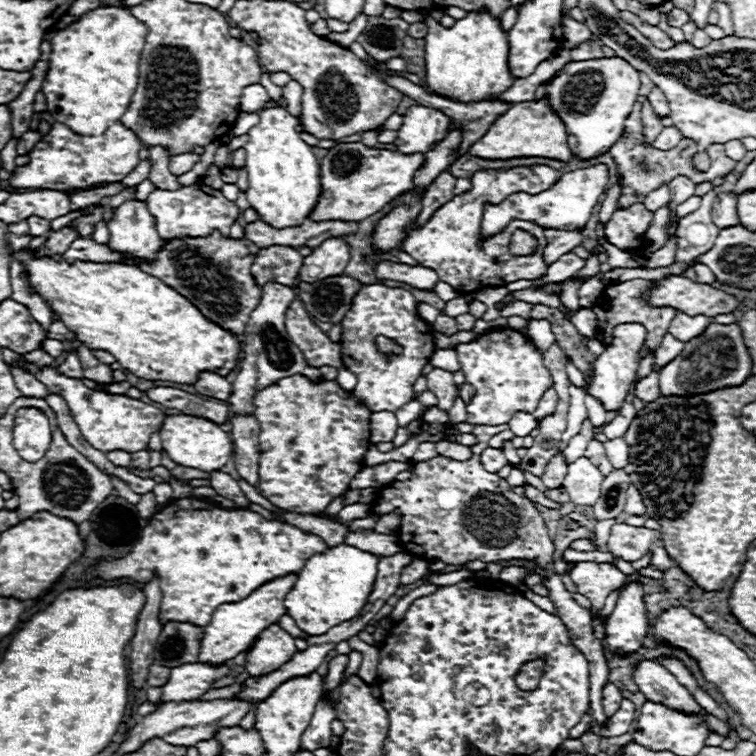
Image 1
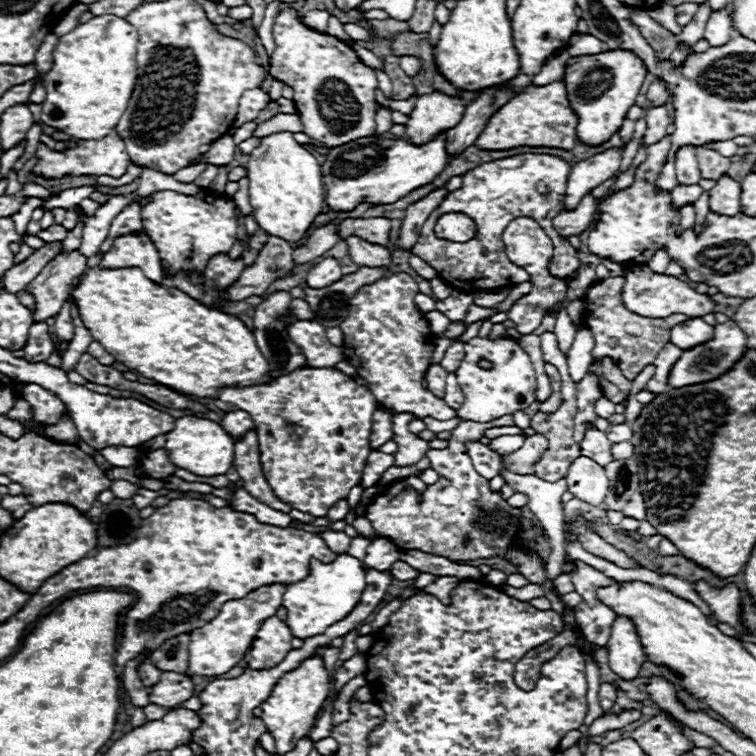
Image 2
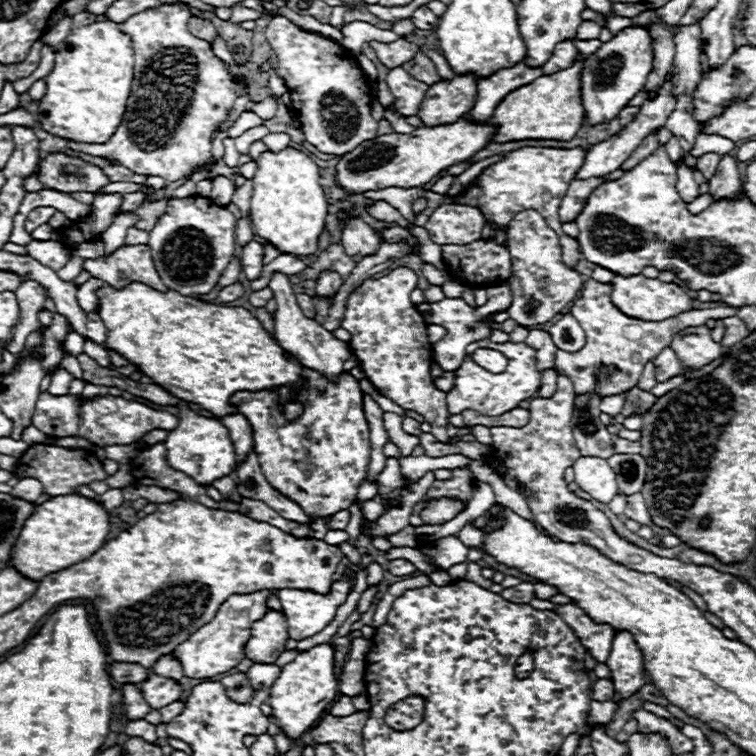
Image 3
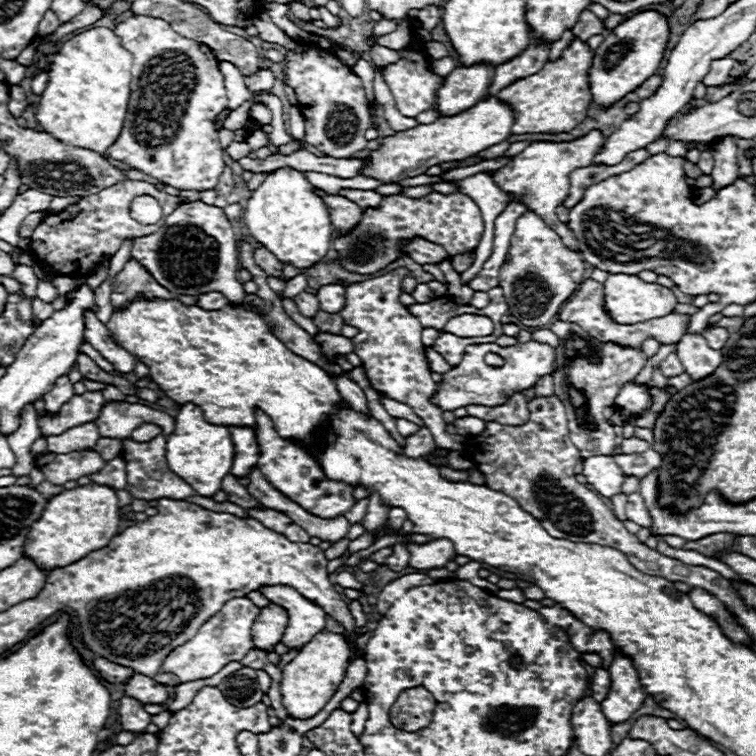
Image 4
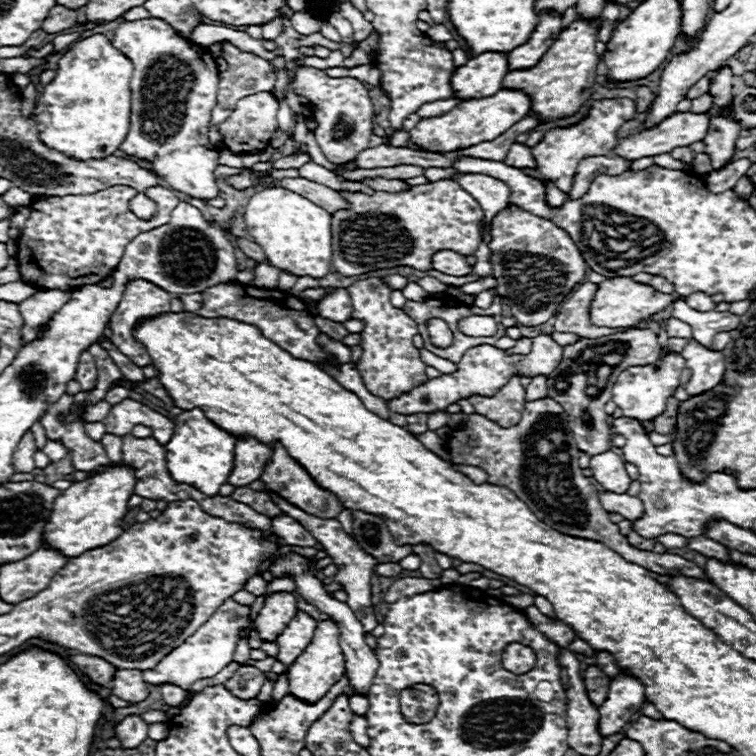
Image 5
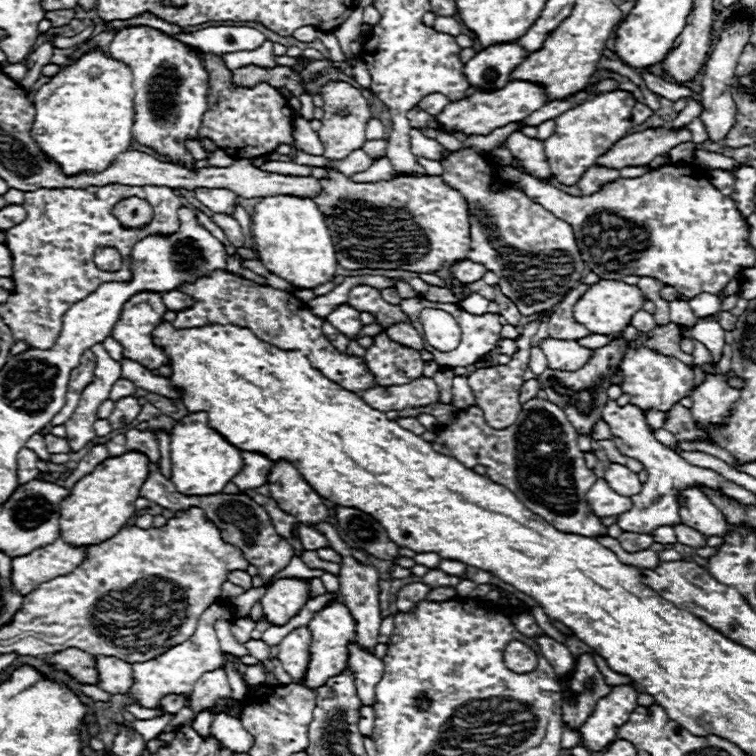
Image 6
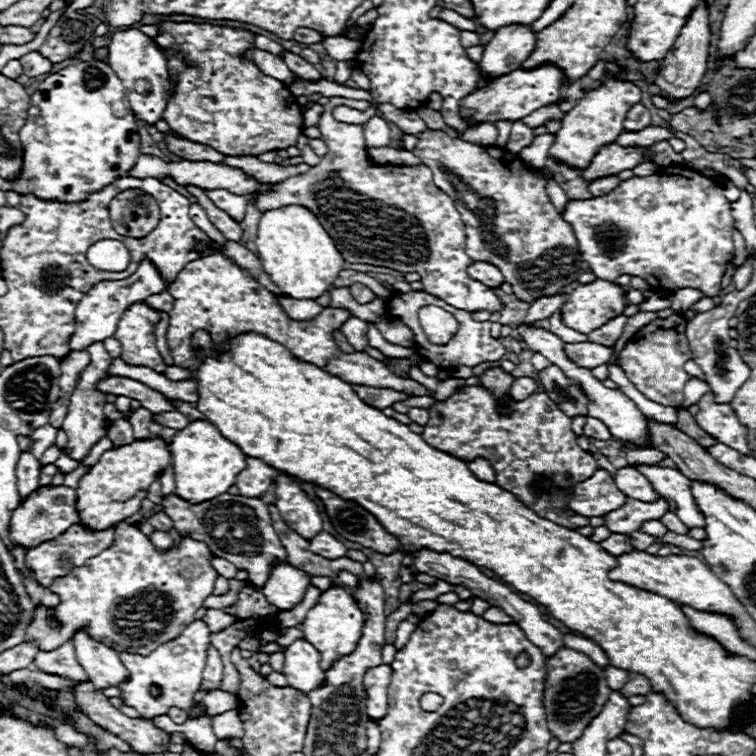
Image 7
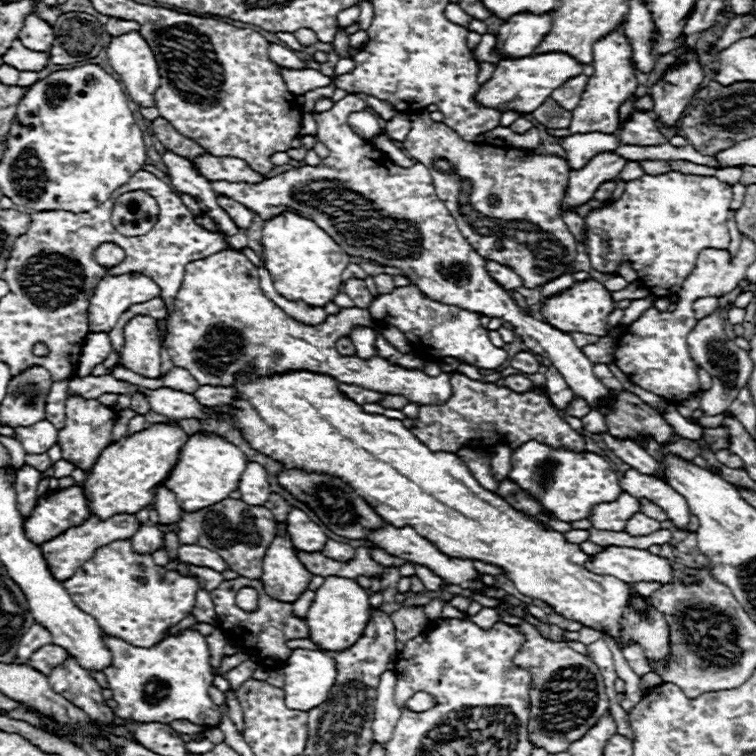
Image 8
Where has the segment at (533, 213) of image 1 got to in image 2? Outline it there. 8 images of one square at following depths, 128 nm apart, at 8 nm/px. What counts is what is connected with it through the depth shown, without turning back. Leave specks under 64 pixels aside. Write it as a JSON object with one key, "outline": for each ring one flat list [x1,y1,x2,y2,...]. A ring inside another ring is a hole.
{"outline":[[606,150,598,156,592,156,588,160,582,160,570,168,570,176,566,182,566,194,564,194,564,210,574,210,580,200,592,192,596,186,612,178,620,168,622,152,618,150]]}

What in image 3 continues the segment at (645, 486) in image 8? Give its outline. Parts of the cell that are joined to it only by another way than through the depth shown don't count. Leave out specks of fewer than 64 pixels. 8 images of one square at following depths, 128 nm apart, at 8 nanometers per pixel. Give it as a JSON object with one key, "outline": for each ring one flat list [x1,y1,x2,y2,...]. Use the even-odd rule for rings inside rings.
{"outline":[[582,456,578,462,574,462,574,482,588,492,594,500,598,502,610,502,616,492,616,474,610,470,608,462,602,458,592,458,592,456]]}

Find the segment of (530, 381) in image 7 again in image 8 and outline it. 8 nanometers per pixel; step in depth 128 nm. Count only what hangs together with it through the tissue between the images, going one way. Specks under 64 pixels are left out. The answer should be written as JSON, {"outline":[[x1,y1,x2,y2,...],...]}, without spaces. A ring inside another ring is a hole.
{"outline":[[522,374,508,376,504,382,506,382,506,388,510,388,514,392,528,392,528,390,532,390,532,382,526,376,522,376]]}

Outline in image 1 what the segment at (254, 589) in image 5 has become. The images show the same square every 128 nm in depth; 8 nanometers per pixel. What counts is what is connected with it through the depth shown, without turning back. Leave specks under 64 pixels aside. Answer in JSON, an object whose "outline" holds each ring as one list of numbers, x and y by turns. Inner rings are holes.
{"outline":[[334,546,324,554,314,554,302,568,294,590,286,596,286,610,296,626,310,636,326,634,326,630,354,618,366,606,378,574,378,556,362,552,354,546]]}

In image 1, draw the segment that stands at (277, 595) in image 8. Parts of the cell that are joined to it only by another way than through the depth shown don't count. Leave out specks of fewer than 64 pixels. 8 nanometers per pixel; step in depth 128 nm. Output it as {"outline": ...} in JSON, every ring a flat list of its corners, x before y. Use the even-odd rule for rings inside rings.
{"outline":[[278,624,270,626,270,630,262,630,258,642,246,654,246,670,252,676,264,676,268,672,278,670,296,654,294,638,282,630]]}

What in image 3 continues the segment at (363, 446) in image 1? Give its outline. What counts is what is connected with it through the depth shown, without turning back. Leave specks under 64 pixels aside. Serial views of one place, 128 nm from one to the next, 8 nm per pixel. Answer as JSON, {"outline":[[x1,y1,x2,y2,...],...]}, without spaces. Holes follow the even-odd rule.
{"outline":[[302,368,302,382,292,386,296,398,304,404,304,412,296,420,286,420,284,410,280,408,284,402,290,400,290,388,280,386,278,390,260,390,260,392,236,392,230,402,238,408,240,414,248,418,254,428,254,450,260,458,262,472,270,486,274,486,282,496,298,502,308,516,322,518,336,514,338,510,346,510,352,506,356,498,356,490,362,484,368,462,370,462,370,428,364,416,362,406,362,390,358,380,350,372,342,372,338,382,330,382,324,374]]}

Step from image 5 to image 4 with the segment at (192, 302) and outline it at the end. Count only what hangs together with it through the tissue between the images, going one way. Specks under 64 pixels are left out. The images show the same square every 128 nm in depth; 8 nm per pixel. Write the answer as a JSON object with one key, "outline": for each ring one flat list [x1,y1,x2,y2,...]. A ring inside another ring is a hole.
{"outline":[[208,292,208,294,202,294,198,298,198,306,202,306,204,310,220,310,228,304,226,296,220,294,220,292]]}

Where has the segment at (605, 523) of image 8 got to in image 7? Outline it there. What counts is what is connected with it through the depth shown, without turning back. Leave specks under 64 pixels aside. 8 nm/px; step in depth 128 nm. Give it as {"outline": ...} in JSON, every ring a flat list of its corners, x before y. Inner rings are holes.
{"outline":[[658,498,656,502,642,502,642,500,626,500,626,504,610,514,606,514,606,528,618,534,632,534,636,532,644,522,658,520,670,510,668,502,664,498]]}

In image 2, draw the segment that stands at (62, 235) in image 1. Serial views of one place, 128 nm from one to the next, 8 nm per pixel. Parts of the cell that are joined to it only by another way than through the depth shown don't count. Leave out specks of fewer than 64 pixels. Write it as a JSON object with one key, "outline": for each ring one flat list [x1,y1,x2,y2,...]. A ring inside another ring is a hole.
{"outline":[[48,242,46,246,42,246,40,250,36,250,30,258,26,258,24,262,16,264,10,272,4,274,4,286,6,290,14,292,14,290,24,290,38,274,40,270,62,250,62,242]]}

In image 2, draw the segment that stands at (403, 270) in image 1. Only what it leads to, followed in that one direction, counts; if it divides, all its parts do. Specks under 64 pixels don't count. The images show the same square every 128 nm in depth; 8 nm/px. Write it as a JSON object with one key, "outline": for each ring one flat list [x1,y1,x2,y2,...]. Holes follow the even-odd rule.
{"outline":[[348,238,346,242,348,242,350,258,358,266,368,266,368,268,378,268,378,266,390,268,392,266,392,256,384,246,370,244,360,238]]}

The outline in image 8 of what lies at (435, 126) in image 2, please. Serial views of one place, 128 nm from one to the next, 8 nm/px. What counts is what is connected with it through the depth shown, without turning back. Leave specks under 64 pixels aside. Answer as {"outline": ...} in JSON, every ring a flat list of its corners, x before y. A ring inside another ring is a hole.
{"outline":[[518,14,508,18,496,38,496,52,502,58,524,58,534,52,552,26,552,18,546,14]]}

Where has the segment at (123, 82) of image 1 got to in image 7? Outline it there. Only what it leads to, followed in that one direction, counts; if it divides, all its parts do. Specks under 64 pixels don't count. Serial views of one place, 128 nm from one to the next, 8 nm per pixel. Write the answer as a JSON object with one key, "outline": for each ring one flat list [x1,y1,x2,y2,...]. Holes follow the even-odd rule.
{"outline":[[92,60,68,66,40,82,30,100,32,104,28,118,20,130,20,140,24,146,24,168,22,176,16,182,10,182,14,192,78,202,78,198,86,198,86,194,94,194,94,190,102,190,102,186,108,186,112,180,120,178,126,170,130,170,130,166,134,166,136,158,140,156,140,136,134,114,130,110,128,90,106,62]]}

